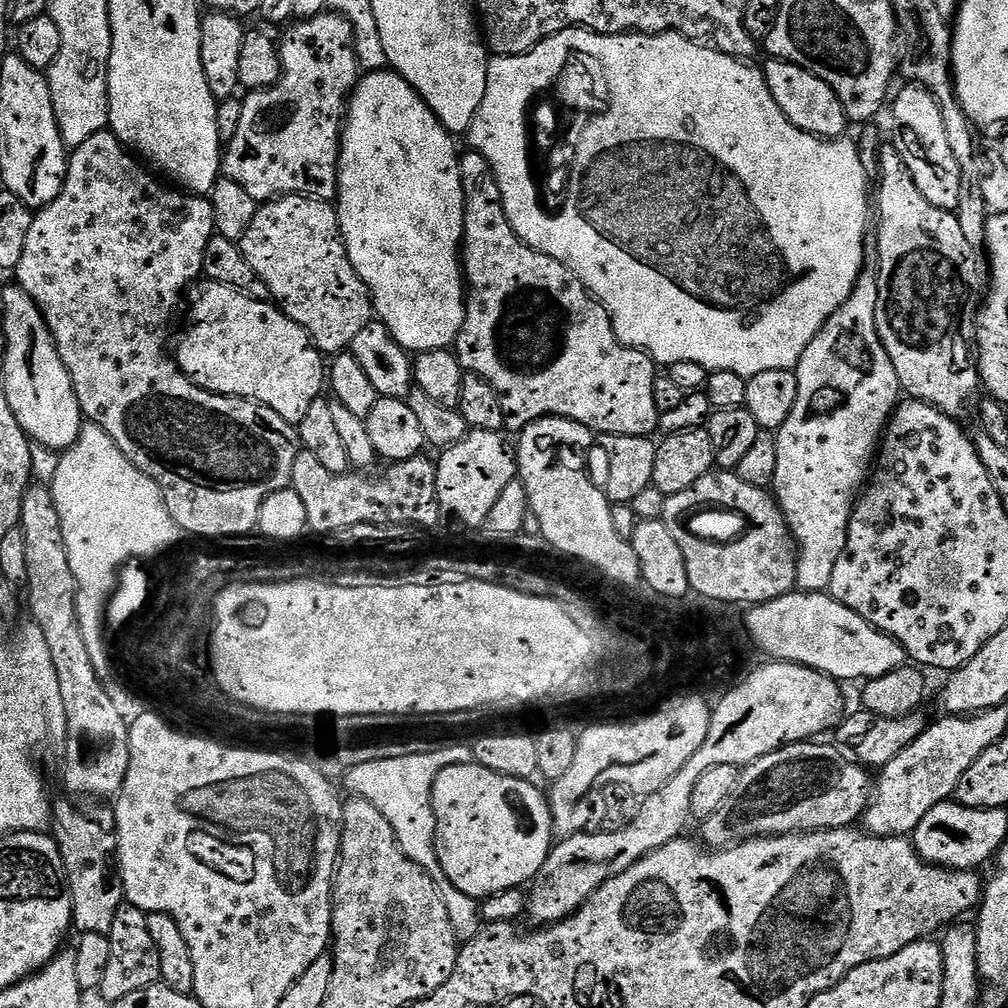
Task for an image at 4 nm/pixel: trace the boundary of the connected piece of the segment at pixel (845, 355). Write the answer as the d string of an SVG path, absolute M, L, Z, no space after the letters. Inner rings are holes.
M868 254L864 257L864 268L850 298L846 298L843 306L825 322L796 363L794 371L798 378L798 402L794 402L790 418L786 418L786 422L775 433L778 470L774 470L772 488L776 503L784 511L796 542L796 588L802 592L828 592L831 589L834 566L838 566L838 558L848 546L848 523L852 509L858 493L865 487L884 430L902 396L890 354L886 354L876 333L874 314L877 308L876 257Z

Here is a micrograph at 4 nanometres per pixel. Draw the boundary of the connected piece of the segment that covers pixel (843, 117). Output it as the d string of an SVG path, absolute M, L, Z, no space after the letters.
M768 58L765 61L765 64L762 64L762 71L766 86L770 86L770 94L774 94L774 102L778 102L782 114L786 114L786 118L790 118L790 122L794 122L794 126L825 138L840 138L845 135L844 127L849 127L850 124L848 115L844 113L842 102L838 102L838 94L834 94L834 90L830 90L830 86L826 86L826 82L822 82L822 78L814 78L814 74L810 74L810 70L802 70L802 66L794 66L785 60Z

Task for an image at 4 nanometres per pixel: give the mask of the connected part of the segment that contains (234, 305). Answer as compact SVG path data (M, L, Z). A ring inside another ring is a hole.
M201 279L192 285L186 293L188 321L184 324L184 333L176 340L174 359L185 378L193 380L200 388L208 392L217 392L219 396L240 396L244 400L257 400L262 406L274 410L278 418L286 423L298 426L306 418L310 406L321 399L326 388L326 360L316 349L308 331L298 326L281 312L275 303L268 300L256 300L247 291L222 284L219 279Z

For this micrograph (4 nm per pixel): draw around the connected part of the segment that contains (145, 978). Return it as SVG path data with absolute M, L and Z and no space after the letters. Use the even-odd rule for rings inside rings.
M127 902L118 910L118 914L114 914L114 926L110 926L107 934L110 942L110 962L98 990L98 996L109 1000L109 1005L115 1006L129 994L146 990L151 984L161 983L158 946L154 946L154 937L150 935L148 917L149 913Z

